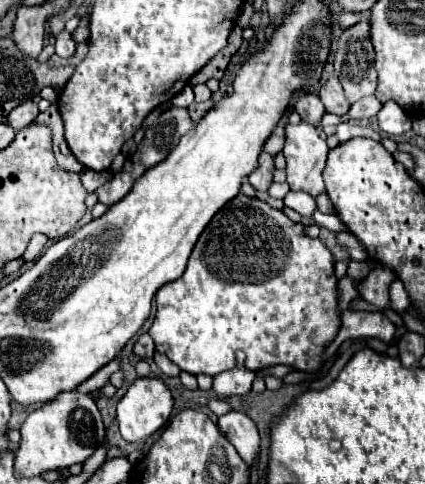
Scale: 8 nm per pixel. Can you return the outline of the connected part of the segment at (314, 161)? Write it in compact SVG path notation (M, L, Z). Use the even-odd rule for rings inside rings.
M299 122L297 126L285 126L285 148L287 160L287 184L295 192L307 192L313 198L325 192L323 168L327 162L329 146L319 136L319 130L311 124Z

